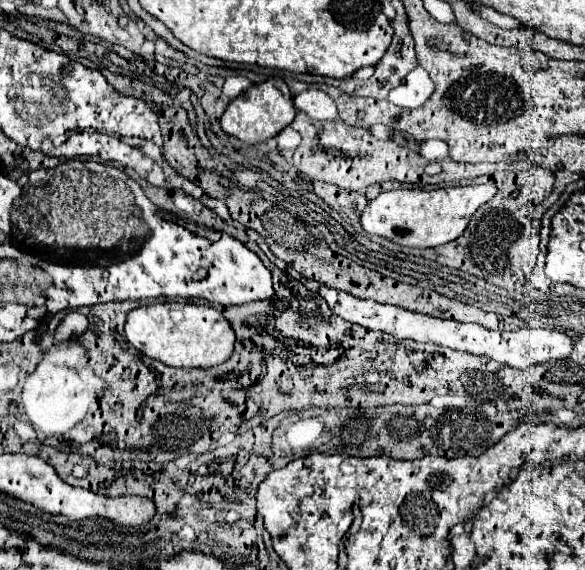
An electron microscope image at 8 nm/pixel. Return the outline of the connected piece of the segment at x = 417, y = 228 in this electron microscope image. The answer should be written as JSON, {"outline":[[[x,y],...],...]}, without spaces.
{"outline":[[[468,185],[442,189],[398,189],[380,193],[360,215],[362,227],[370,235],[386,237],[406,247],[438,247],[458,239],[470,223],[474,211],[496,195],[496,185]]]}

